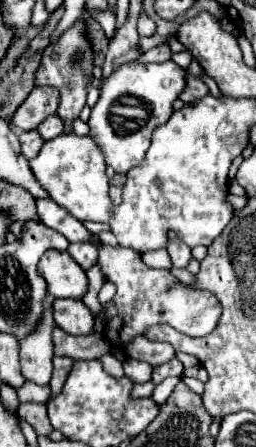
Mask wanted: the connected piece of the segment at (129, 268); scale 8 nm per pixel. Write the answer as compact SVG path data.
M99 245L99 265L107 281L117 285L117 295L113 297L119 315L107 323L107 337L115 347L125 347L133 337L143 335L145 329L157 323L169 323L177 331L189 337L205 337L217 325L221 317L221 307L213 293L197 291L185 287L167 269L151 269L143 263L141 253L125 247Z

